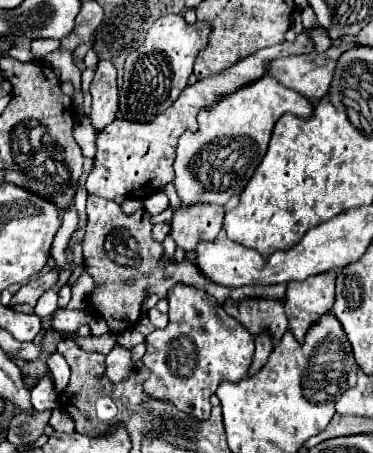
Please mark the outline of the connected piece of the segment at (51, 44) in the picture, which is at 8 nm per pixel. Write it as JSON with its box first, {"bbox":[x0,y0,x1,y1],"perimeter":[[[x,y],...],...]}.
{"bbox":[31,39,60,58],"perimeter":[[[36,39],[31,43],[31,51],[37,57],[41,58],[48,53],[58,49],[60,46],[59,40],[54,39]]]}

